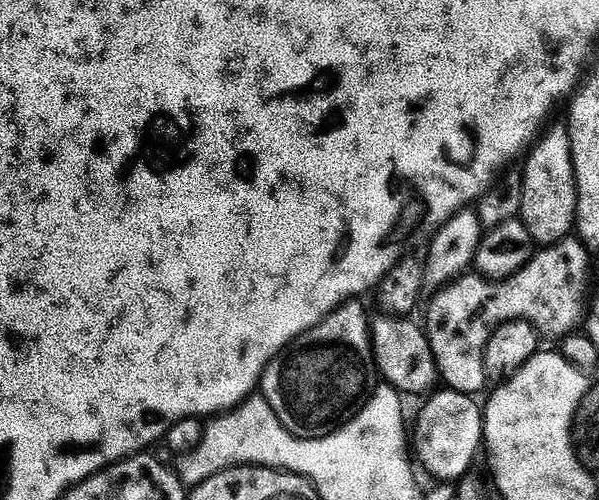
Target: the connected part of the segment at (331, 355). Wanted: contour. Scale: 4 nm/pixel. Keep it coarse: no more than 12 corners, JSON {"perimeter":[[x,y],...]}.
{"perimeter":[[363,303],[273,360],[259,391],[303,440],[346,427],[378,369]]}

